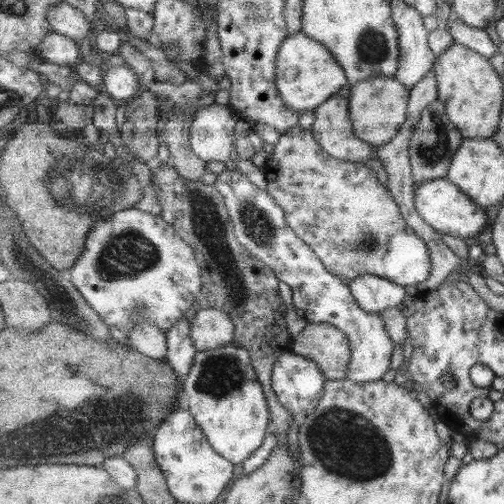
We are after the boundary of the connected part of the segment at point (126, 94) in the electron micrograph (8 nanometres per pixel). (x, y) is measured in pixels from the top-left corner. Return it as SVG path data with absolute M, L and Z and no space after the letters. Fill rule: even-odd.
M131 66L111 67L104 75L104 86L107 94L117 99L120 104L140 95L142 88L138 76Z

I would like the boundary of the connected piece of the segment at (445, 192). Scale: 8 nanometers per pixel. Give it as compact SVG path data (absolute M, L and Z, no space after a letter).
M447 177L421 183L421 185L415 186L413 191L416 194L415 204L419 214L439 233L458 236L463 240L471 240L481 232L488 234L489 228L485 225L487 224L485 207L473 202L468 194L461 191Z

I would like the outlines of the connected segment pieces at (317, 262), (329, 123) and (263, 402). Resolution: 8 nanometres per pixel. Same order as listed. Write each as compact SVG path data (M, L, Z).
M237 168L223 171L213 185L224 194L237 242L245 246L253 258L270 266L277 278L291 288L296 311L309 323L327 323L348 335L352 346L352 361L347 379L355 382L383 380L383 376L389 372L393 360L391 354L395 350L384 319L377 313L361 308L350 285L333 274L316 252L289 226L284 207L270 195L269 190L257 188L249 176Z
M345 86L339 93L334 94L324 105L319 106L315 112L315 123L311 129L317 142L321 144L328 154L341 159L342 161L351 161L357 163L371 162L373 158L378 158L378 147L369 142L357 138L350 118L350 87Z
M233 342L215 350L198 351L190 374L181 381L184 384L183 392L188 397L188 408L213 448L233 464L244 464L264 444L272 421L268 396L260 383L256 367L253 366L250 352L244 346Z

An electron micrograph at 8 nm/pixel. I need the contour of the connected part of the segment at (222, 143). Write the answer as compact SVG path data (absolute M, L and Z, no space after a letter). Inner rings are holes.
M227 104L201 108L192 128L192 150L207 162L229 162L235 144L237 120Z

